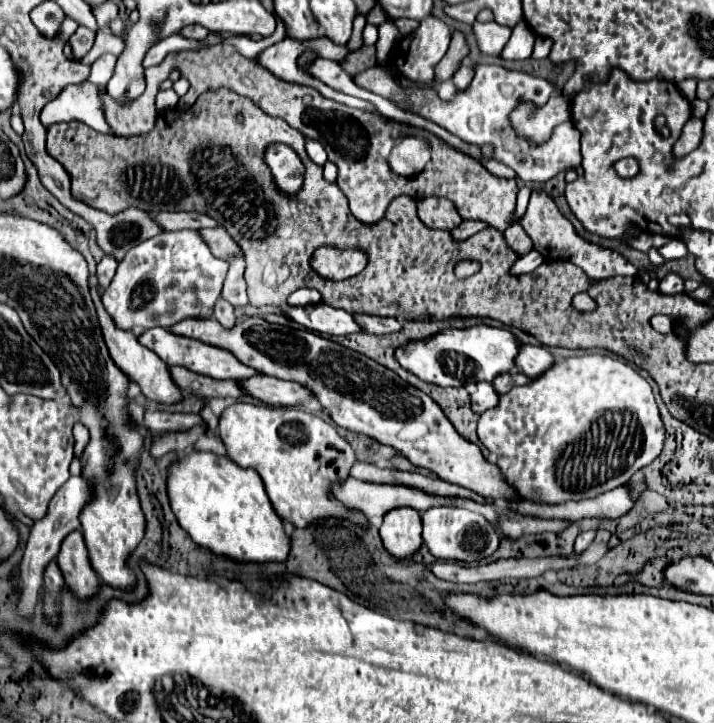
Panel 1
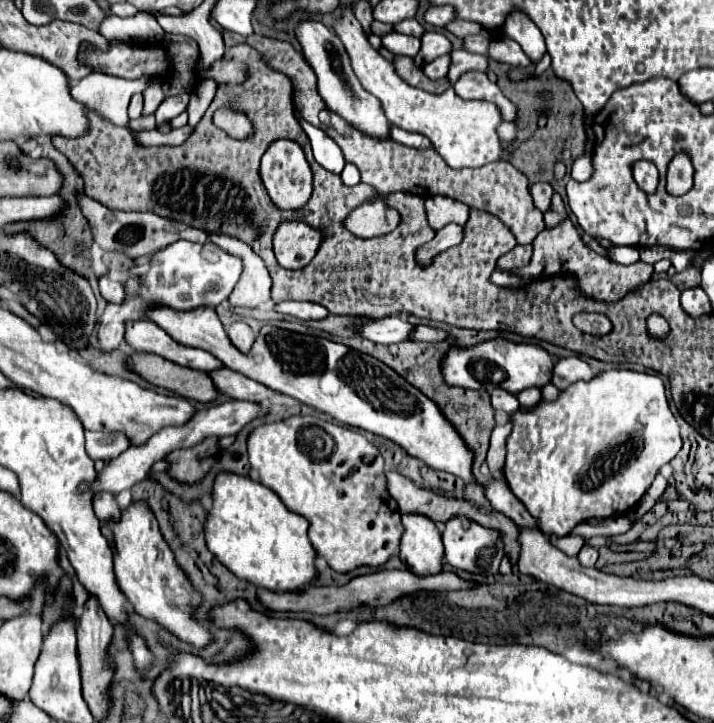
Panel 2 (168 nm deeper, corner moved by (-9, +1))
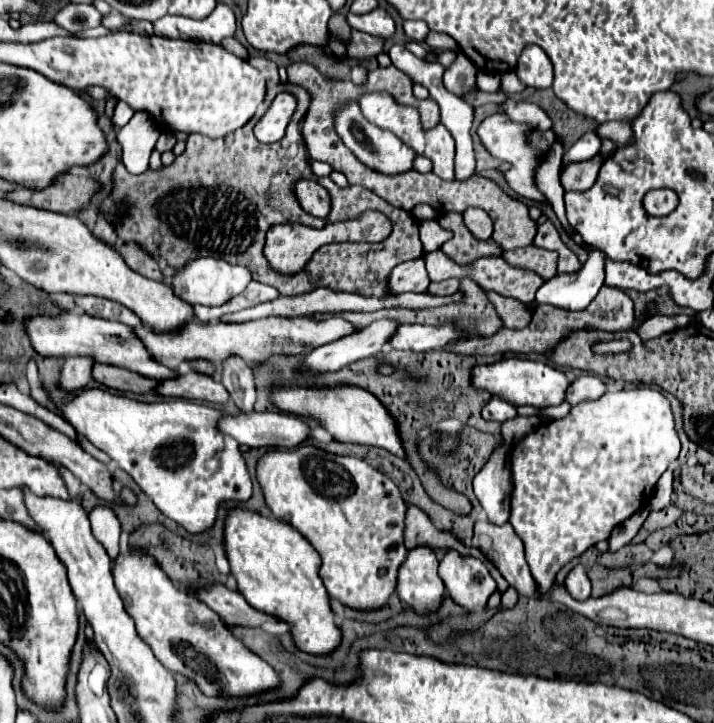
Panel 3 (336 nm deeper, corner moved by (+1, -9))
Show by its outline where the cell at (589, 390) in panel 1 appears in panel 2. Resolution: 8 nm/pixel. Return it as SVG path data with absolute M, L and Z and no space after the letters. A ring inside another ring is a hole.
M608 370L602 372L600 376L596 376L590 382L578 382L572 384L568 390L560 392L556 402L540 402L538 406L534 406L530 412L514 412L512 414L512 422L514 422L514 430L506 442L508 454L506 454L506 466L504 466L504 478L510 486L510 490L518 496L518 500L526 506L526 510L538 520L538 528L542 530L542 534L546 536L568 536L578 524L590 520L590 518L610 518L610 516L620 516L630 512L640 498L644 496L644 492L650 488L652 480L656 478L658 470L670 462L682 448L682 438L680 438L680 424L676 422L668 400L666 400L666 392L664 392L664 382L660 376L656 374L646 374L646 372L632 372L632 370Z

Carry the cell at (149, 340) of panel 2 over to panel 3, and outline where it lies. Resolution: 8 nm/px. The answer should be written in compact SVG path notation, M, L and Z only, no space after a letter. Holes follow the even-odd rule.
M64 312L54 318L42 318L42 316L32 318L30 322L26 322L26 332L32 340L34 350L44 356L92 356L96 362L124 366L126 370L132 370L156 380L178 376L178 372L168 370L160 362L154 362L154 358L148 356L148 350L142 346L140 338L136 336L134 328L124 326L122 322L110 322L110 320L102 320L86 314L76 316L72 312Z

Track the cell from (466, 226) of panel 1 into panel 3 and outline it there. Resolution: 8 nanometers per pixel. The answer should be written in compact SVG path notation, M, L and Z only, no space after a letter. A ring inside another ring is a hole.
M420 256L416 260L398 264L390 274L388 288L392 294L426 292L428 284L430 284L430 278L428 278L428 272L424 270L424 256Z

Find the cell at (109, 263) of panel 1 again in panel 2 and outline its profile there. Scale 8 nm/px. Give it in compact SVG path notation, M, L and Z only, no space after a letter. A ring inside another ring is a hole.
M108 276L100 278L100 294L106 302L112 302L112 304L122 304L126 298L124 288L120 284L114 284L112 280L108 280Z

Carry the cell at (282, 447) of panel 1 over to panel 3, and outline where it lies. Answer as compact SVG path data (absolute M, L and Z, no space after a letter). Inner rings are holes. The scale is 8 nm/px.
M300 444L292 450L274 448L264 452L256 464L256 478L270 512L276 518L286 518L320 554L322 564L318 572L328 594L350 608L382 608L394 592L396 572L406 556L402 538L406 506L398 486L356 456L338 456L312 444Z

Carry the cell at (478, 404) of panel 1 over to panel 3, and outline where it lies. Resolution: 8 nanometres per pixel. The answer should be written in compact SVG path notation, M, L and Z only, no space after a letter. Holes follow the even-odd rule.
M492 396L492 400L484 406L482 410L482 416L486 420L496 420L496 422L504 422L504 420L510 420L516 416L516 406Z

